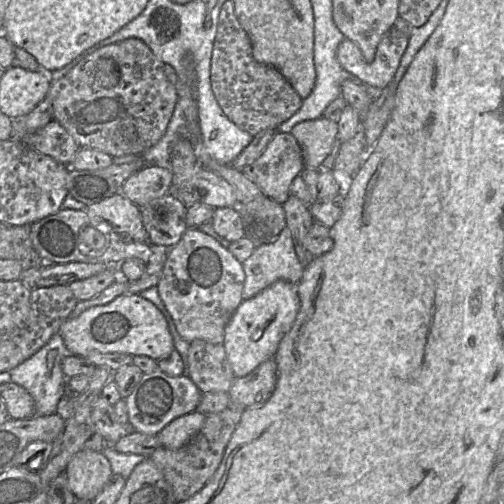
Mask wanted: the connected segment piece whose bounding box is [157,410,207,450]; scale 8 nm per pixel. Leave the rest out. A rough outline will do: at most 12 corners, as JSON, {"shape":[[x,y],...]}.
{"shape":[[196,410],[170,422],[157,436],[176,450],[192,440],[207,418]]}

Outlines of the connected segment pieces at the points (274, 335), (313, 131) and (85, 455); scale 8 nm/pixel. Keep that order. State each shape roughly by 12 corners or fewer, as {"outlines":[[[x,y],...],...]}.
{"outlines":[[[277,280],[243,300],[225,327],[234,375],[273,358],[300,309]],[[323,116],[297,123],[304,168],[321,168],[338,125]],[[103,452],[75,454],[65,470],[73,495],[89,501],[112,474]]]}

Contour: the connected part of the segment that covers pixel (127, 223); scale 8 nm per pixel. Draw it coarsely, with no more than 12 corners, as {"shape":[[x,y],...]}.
{"shape":[[121,192],[87,206],[91,216],[148,242],[140,207]]}

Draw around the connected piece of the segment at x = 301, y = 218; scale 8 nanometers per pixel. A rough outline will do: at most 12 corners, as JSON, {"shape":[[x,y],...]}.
{"shape":[[292,195],[283,203],[286,226],[303,267],[316,257],[305,248],[314,219]]}

